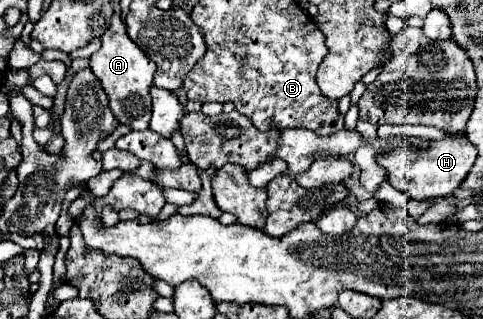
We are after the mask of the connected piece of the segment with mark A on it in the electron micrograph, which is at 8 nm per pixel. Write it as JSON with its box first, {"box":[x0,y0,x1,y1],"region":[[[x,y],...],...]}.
{"box":[91,16,155,130],"region":[[[119,16],[111,18],[111,26],[103,34],[103,46],[99,52],[91,56],[91,70],[99,78],[107,98],[109,98],[109,108],[113,116],[121,122],[127,124],[131,130],[147,130],[149,120],[151,120],[151,96],[149,88],[153,84],[153,74],[155,74],[155,62],[145,56],[143,50],[127,36],[125,24],[121,22]]]}

